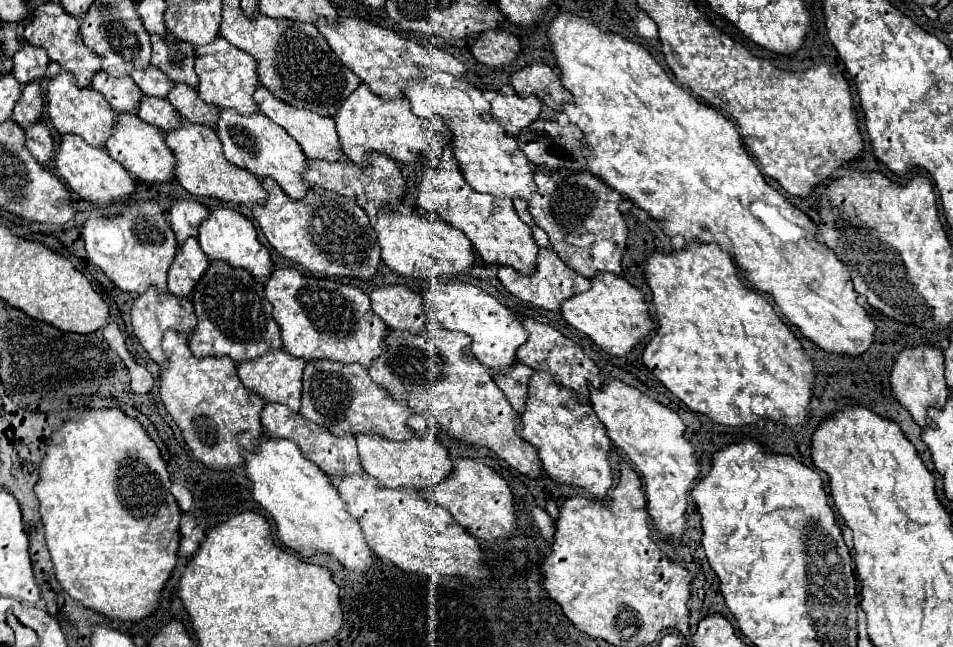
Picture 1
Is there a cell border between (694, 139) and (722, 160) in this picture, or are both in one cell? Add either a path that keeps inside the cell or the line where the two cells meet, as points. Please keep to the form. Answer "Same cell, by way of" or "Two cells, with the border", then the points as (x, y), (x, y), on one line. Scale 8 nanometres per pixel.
Same cell, by way of (714, 148)

